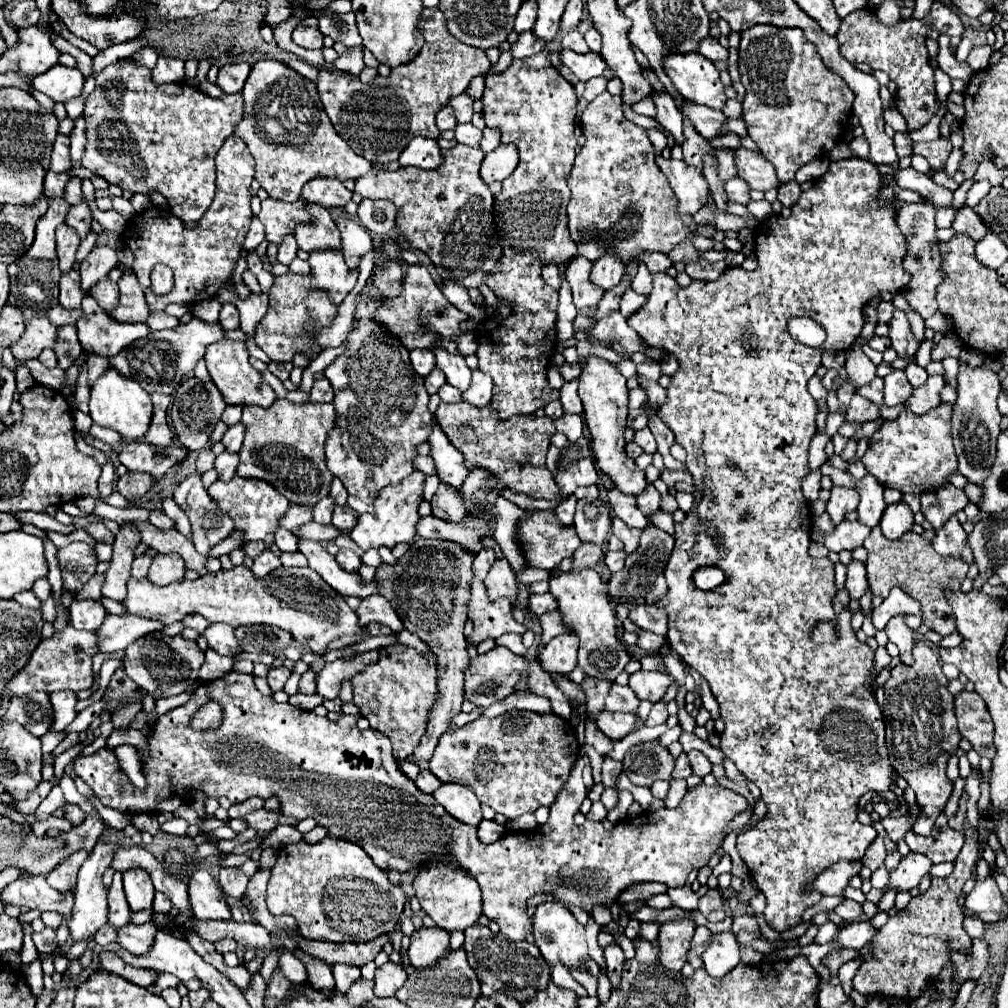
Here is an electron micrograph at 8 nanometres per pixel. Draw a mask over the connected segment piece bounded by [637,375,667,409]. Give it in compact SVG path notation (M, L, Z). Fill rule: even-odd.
M637 375L637 383L639 383L641 389L647 391L647 395L649 395L649 405L651 405L653 409L659 409L661 403L665 403L667 393L665 393L665 389L663 389L661 385L657 385L657 381L651 381L651 379L643 377L643 375Z

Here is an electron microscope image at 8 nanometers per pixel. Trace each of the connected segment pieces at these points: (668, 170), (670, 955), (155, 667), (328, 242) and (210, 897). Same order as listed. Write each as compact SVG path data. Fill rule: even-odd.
M657 157L657 165L663 171L663 175L667 177L671 189L675 191L675 195L679 199L679 213L691 213L693 215L701 205L705 205L705 201L709 199L709 185L707 185L703 173L697 171L697 167L689 167L685 161L675 161L675 159L665 161L663 157Z
M687 915L683 919L675 919L675 921L667 921L661 925L659 931L659 961L663 967L673 969L673 971L681 971L681 967L687 961L687 953L691 947L691 939L693 939L693 931L695 931L695 921Z
M151 633L147 637L133 641L125 649L123 669L149 695L153 695L155 699L161 699L161 697L179 695L179 693L183 693L183 689L193 685L199 677L199 669L201 669L203 661L205 661L205 653L197 647L195 641L191 641L183 635L169 637L163 633Z
M309 205L307 211L315 217L315 223L311 225L297 225L295 239L299 249L311 253L311 251L325 251L325 249L341 249L341 235L337 231L335 221L331 219L329 211L321 205Z
M203 869L203 873L195 873L189 879L189 903L197 919L215 919L215 921L229 921L231 911L227 899L211 873Z

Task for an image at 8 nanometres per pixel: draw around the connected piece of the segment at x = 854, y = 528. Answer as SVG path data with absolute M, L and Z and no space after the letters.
M843 521L835 527L833 533L825 533L819 529L811 529L811 541L825 545L829 551L841 553L841 551L853 551L863 545L865 537L869 535L871 527L861 525L859 521Z

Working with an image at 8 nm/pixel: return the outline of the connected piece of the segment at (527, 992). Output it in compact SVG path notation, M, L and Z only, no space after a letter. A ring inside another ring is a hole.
M473 925L473 927L465 929L465 951L469 955L469 965L475 969L477 977L479 977L483 995L503 991L503 993L515 997L519 1003L525 1003L537 991L543 991L547 987L547 983L541 983L543 957L539 953L537 945L531 945L527 941L513 943L511 939L505 939L505 935L493 933L489 927Z

